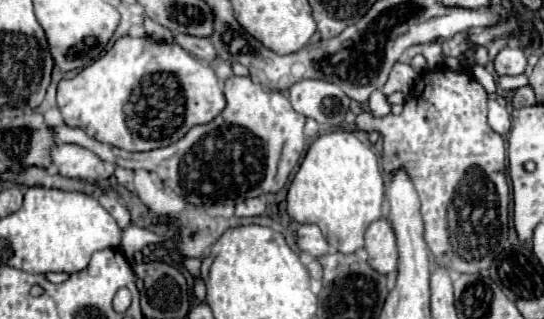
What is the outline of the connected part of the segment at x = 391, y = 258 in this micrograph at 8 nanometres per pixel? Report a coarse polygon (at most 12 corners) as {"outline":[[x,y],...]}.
{"outline":[[381,216],[365,232],[369,264],[389,274],[397,268],[391,222]]}

